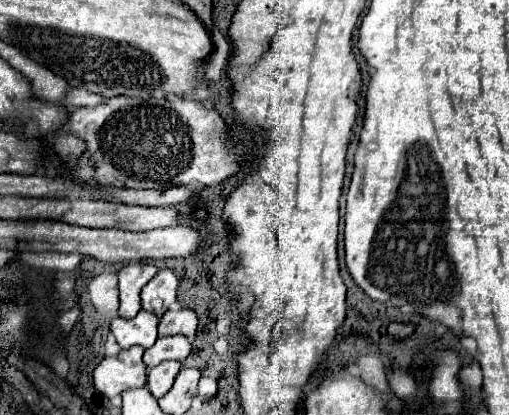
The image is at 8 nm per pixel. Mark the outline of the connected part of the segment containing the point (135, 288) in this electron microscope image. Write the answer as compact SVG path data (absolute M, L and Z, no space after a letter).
M133 262L119 270L119 316L133 318L141 310L141 288L159 272L157 266L149 262Z

